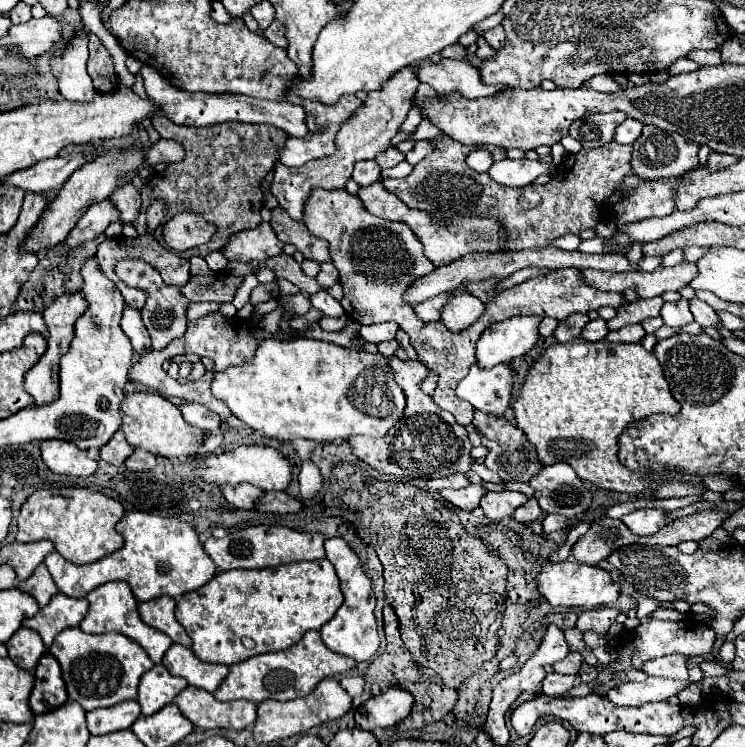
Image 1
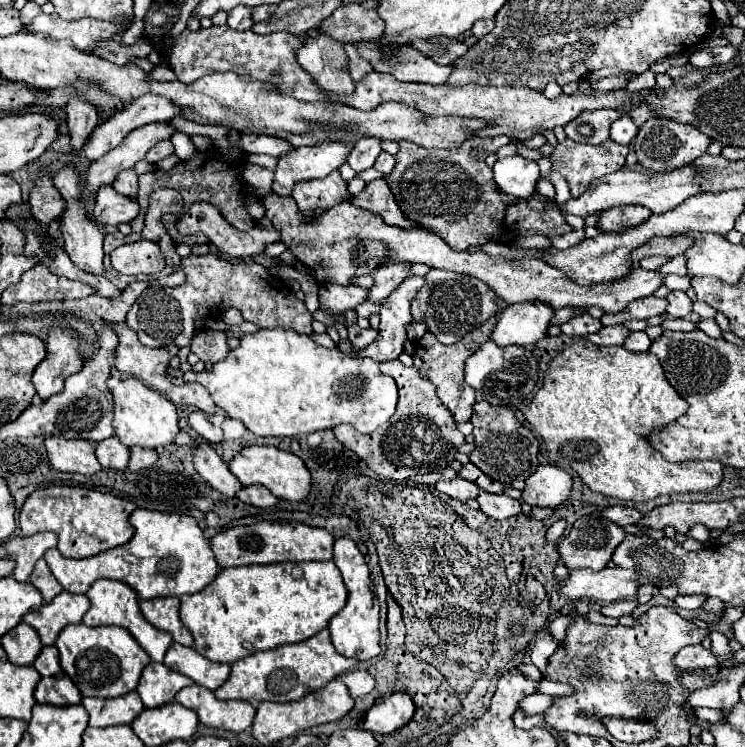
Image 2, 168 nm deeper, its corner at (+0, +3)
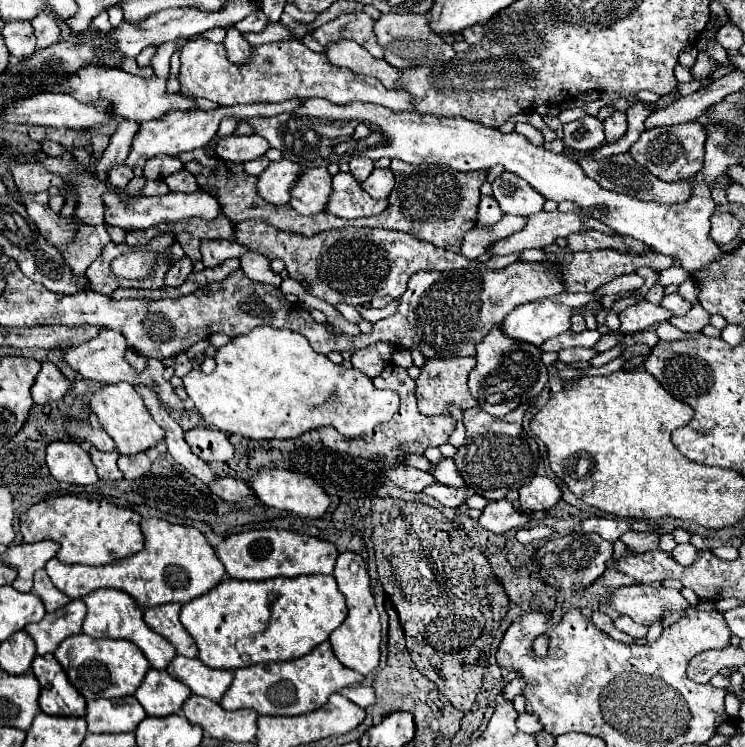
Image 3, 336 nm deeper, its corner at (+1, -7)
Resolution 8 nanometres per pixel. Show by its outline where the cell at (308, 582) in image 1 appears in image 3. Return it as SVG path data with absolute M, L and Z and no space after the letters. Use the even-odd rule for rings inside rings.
M314 574L314 576L296 576L296 578L270 578L260 582L246 582L226 578L216 588L206 592L204 596L190 600L182 606L180 622L188 630L188 634L196 640L200 650L198 658L210 668L234 670L258 662L268 660L292 660L308 654L320 642L328 640L332 630L336 630L346 620L346 604L344 596L336 586L334 576L330 574Z

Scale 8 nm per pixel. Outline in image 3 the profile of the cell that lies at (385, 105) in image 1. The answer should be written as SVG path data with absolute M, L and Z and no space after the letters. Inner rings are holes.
M292 160L270 162L270 166L258 176L258 192L266 202L286 204L290 202L290 192L298 178L302 176L304 166Z

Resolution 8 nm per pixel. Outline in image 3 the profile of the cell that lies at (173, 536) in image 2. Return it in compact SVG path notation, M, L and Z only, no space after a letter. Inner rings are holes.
M160 518L140 522L144 534L144 548L122 560L104 566L66 566L52 558L46 572L52 584L70 600L84 598L100 588L114 588L130 594L140 608L152 608L168 602L186 604L210 592L224 576L224 564L218 560L216 550L206 542L204 534L192 526L170 524Z

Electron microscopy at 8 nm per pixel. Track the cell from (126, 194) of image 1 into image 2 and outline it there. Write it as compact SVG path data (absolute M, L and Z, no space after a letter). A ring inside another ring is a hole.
M123 170L123 174L115 178L113 188L125 196L135 196L137 194L137 174L133 170Z

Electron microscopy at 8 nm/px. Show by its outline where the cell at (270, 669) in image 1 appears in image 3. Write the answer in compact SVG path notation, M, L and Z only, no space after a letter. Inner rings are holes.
M322 642L310 654L290 660L290 662L264 662L248 668L234 670L234 680L226 694L220 700L224 710L240 710L250 708L258 714L272 714L272 716L294 716L306 714L310 710L318 710L328 702L334 692L340 692L346 686L362 682L364 676L352 672L340 660L336 660L330 642Z

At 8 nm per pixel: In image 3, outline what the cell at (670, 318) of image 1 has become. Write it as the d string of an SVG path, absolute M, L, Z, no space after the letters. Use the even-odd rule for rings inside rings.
M668 294L668 296L664 296L662 306L664 306L666 310L670 310L674 316L684 316L684 314L692 308L692 304L686 302L680 294Z

